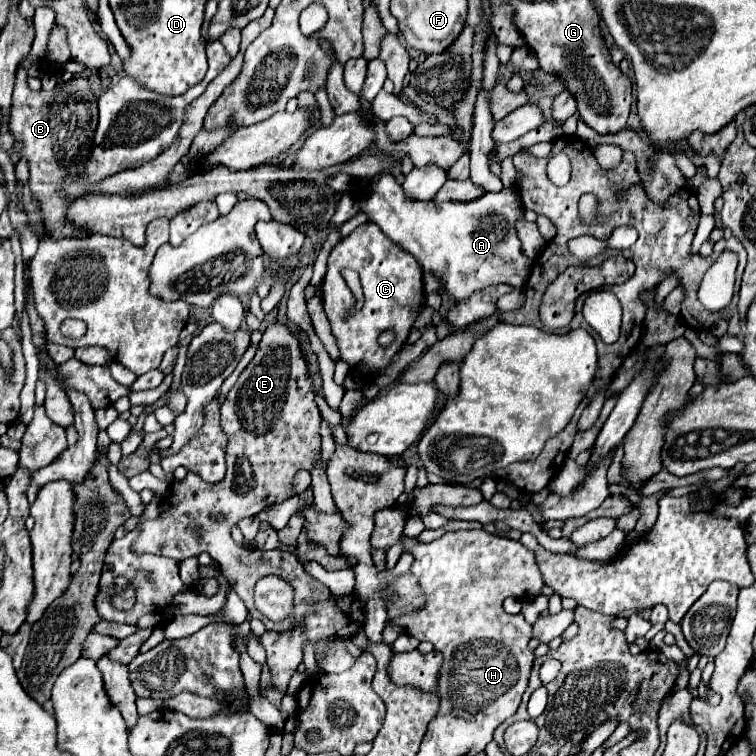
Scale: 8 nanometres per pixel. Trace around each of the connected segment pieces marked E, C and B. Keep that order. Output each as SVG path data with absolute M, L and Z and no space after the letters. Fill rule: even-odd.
M272 323L262 335L254 359L240 373L222 405L222 431L228 437L226 477L220 483L206 483L200 475L196 477L190 471L186 479L174 481L168 499L162 501L162 517L150 523L138 523L142 533L140 539L136 539L134 551L166 555L178 561L206 551L220 563L222 575L234 583L250 617L263 621L267 630L281 633L304 625L310 609L330 597L328 587L308 575L294 553L240 547L232 541L230 529L240 519L254 517L262 509L286 501L294 493L296 475L302 469L308 473L314 471L322 449L320 423L322 415L314 401L312 381L308 379L298 337L294 337L286 325ZM266 575L280 575L294 585L296 611L286 621L274 623L254 609L254 583Z
M376 223L358 225L346 239L342 239L330 253L328 271L322 283L322 305L336 339L340 361L348 363L352 373L364 385L374 383L374 377L392 361L392 357L406 345L408 333L414 327L418 313L424 307L424 279L420 265L406 251L400 251ZM344 269L352 269L360 275L364 305L358 311L352 311L356 297L352 295L346 279L342 277ZM386 329L396 331L396 339L388 347L378 345L378 335Z
M268 9L262 17L258 17L256 21L248 23L242 29L240 53L232 59L228 69L224 69L208 85L206 93L200 99L196 99L192 103L192 107L188 107L188 119L184 119L184 131L180 131L180 139L176 141L176 147L170 147L168 151L164 151L164 155L160 155L154 161L144 163L134 169L128 169L128 171L108 175L98 183L84 181L86 179L84 161L90 157L92 141L94 141L96 127L98 127L98 99L96 99L96 93L92 91L90 77L80 75L80 77L72 77L68 81L60 81L60 87L54 87L48 93L32 91L28 87L28 71L20 63L18 71L16 71L12 105L8 109L8 131L14 135L14 147L20 151L20 157L28 161L28 169L30 169L28 187L32 191L34 201L38 203L38 207L42 211L42 223L46 229L46 237L52 241L60 241L60 239L82 239L82 237L90 235L88 231L76 227L66 217L68 207L76 199L82 199L86 195L124 195L124 197L128 197L128 195L138 195L142 191L156 189L156 187L164 185L168 175L172 173L174 165L188 153L192 139L202 129L202 121L204 121L210 105L220 97L222 89L228 87L240 75L242 65L244 65L246 47L250 45L250 41L254 41L260 35L260 31L264 31L264 27L268 27L268 23L272 23L272 15L274 15L274 11Z

